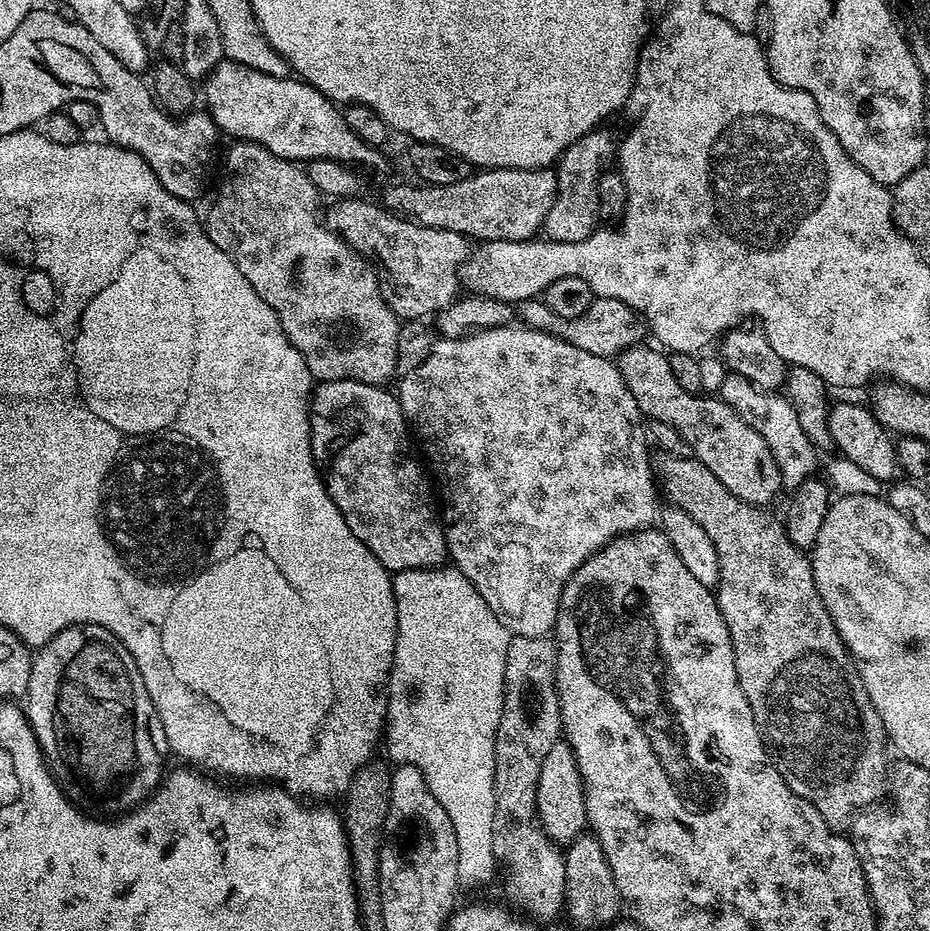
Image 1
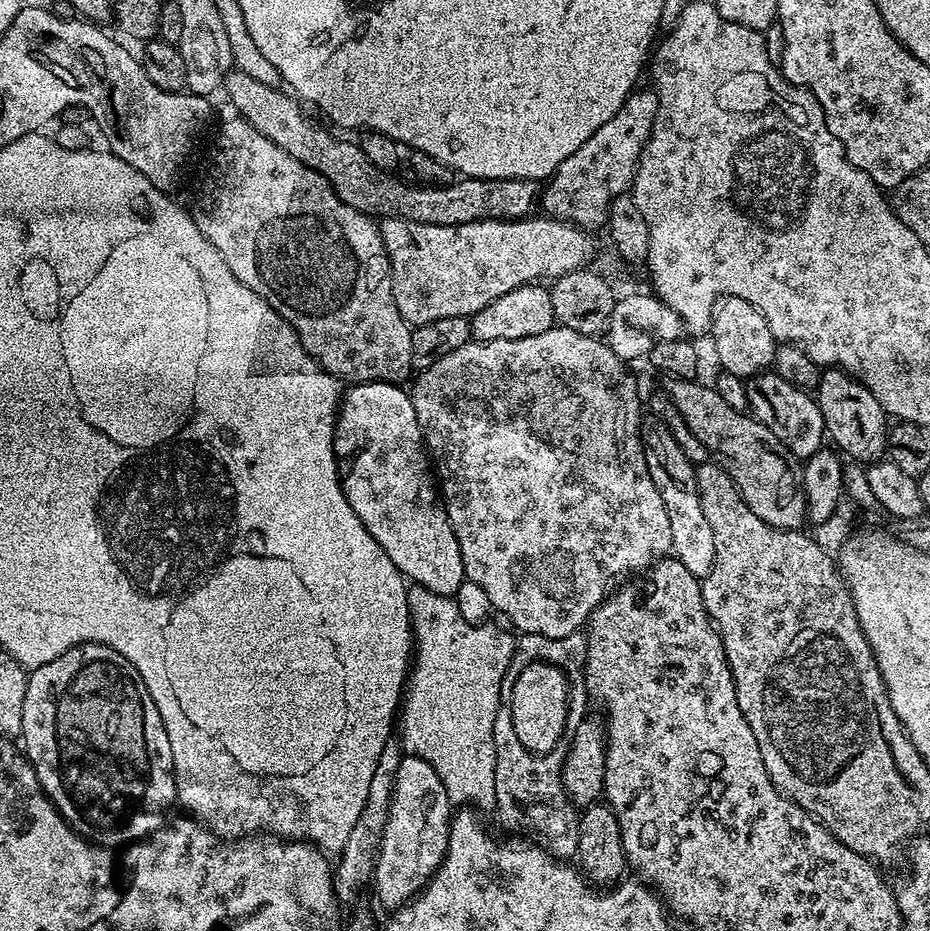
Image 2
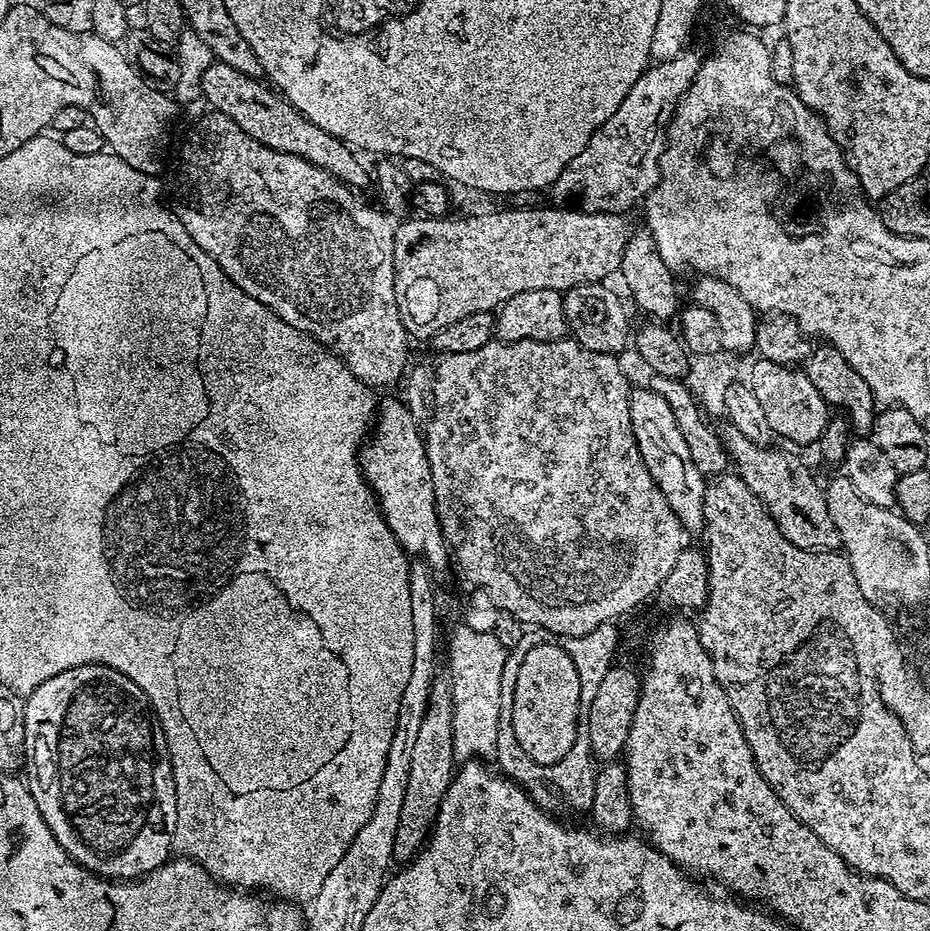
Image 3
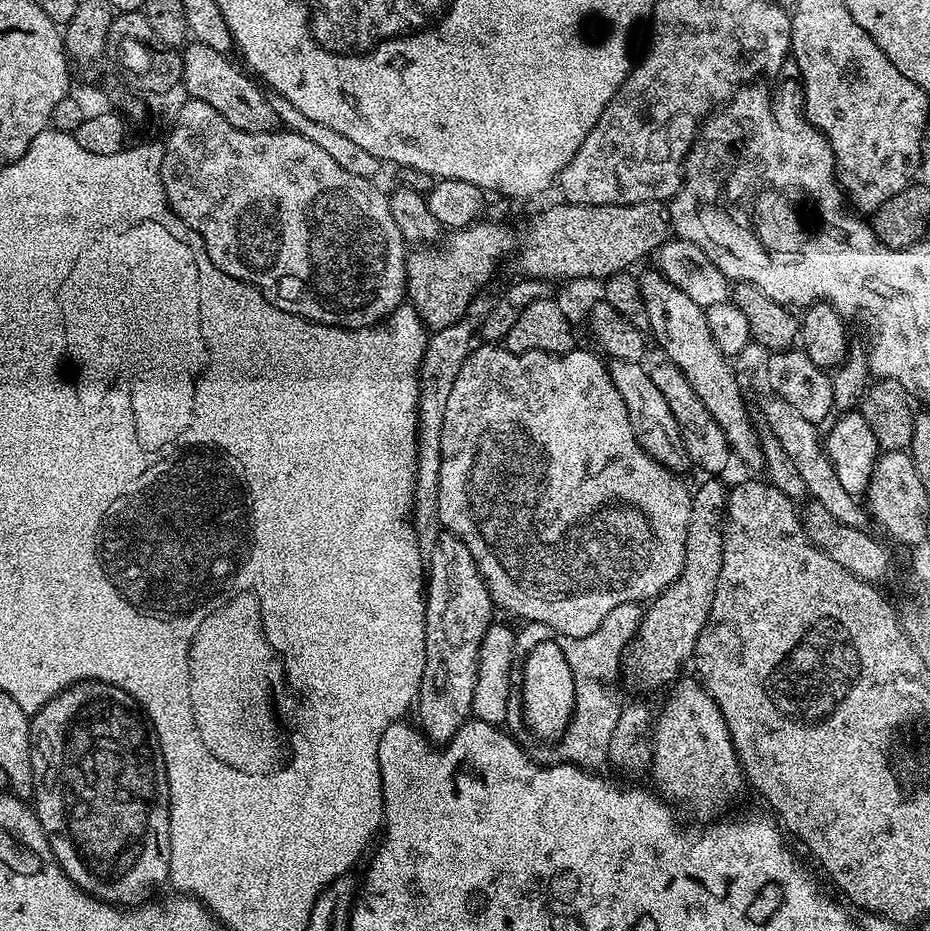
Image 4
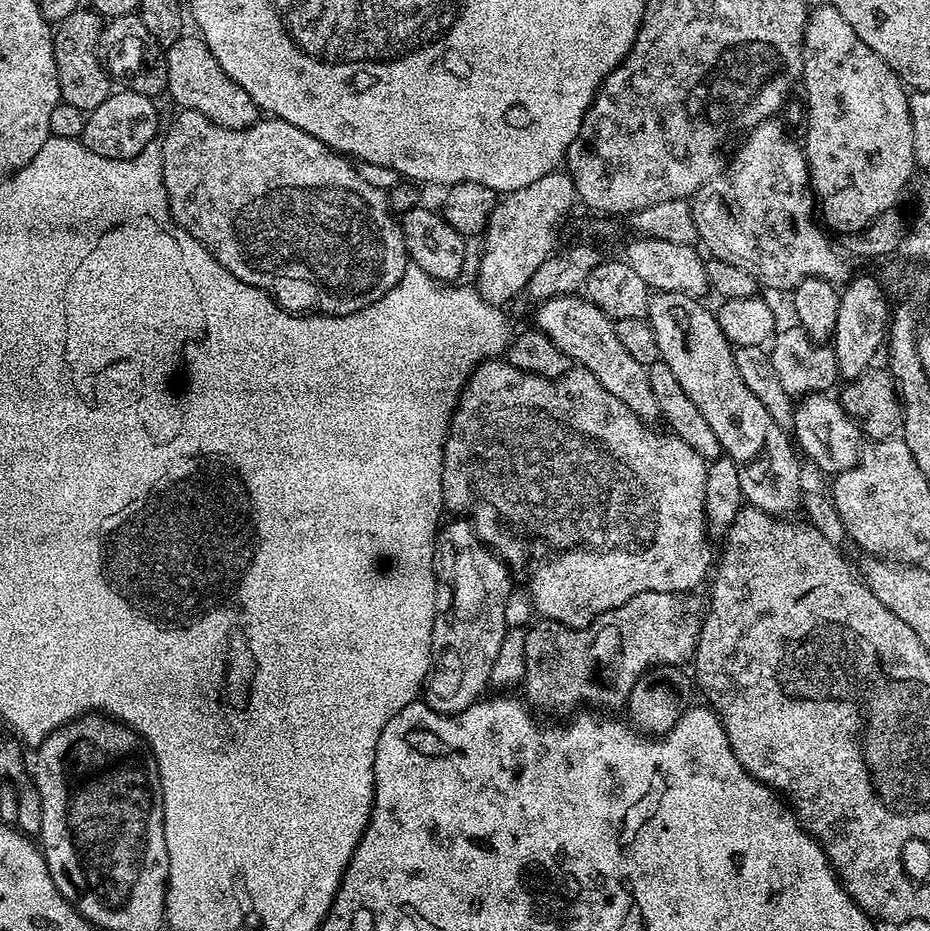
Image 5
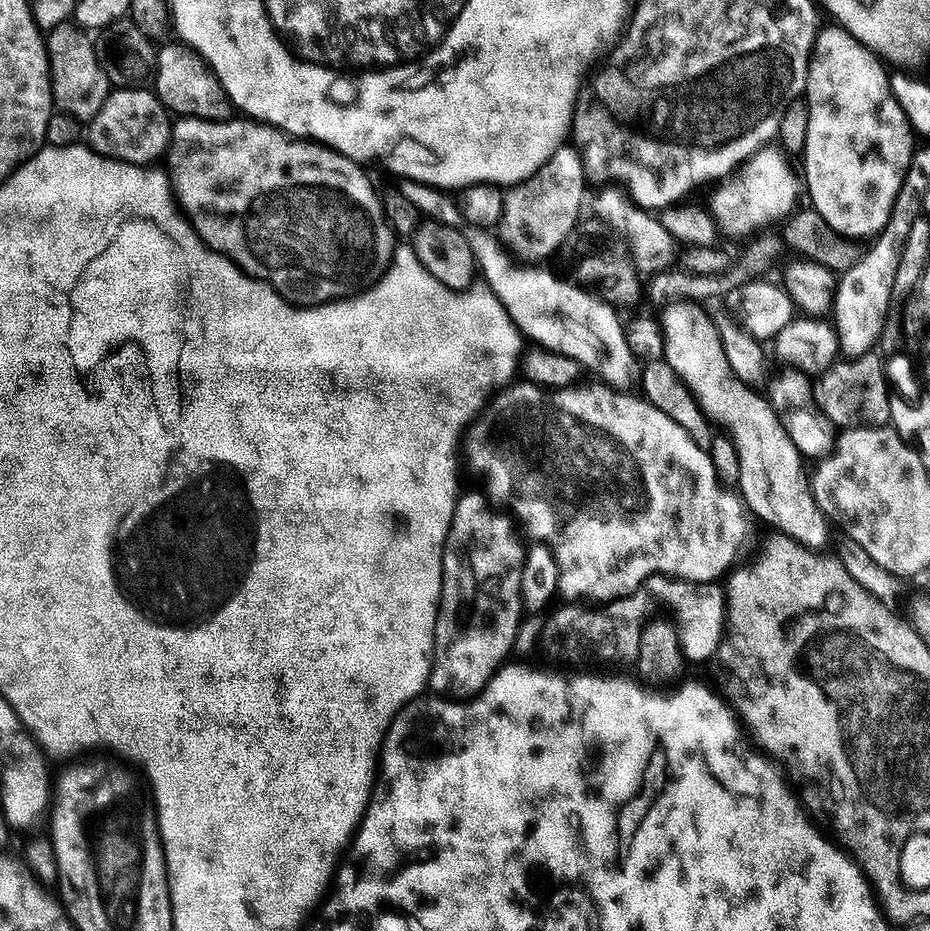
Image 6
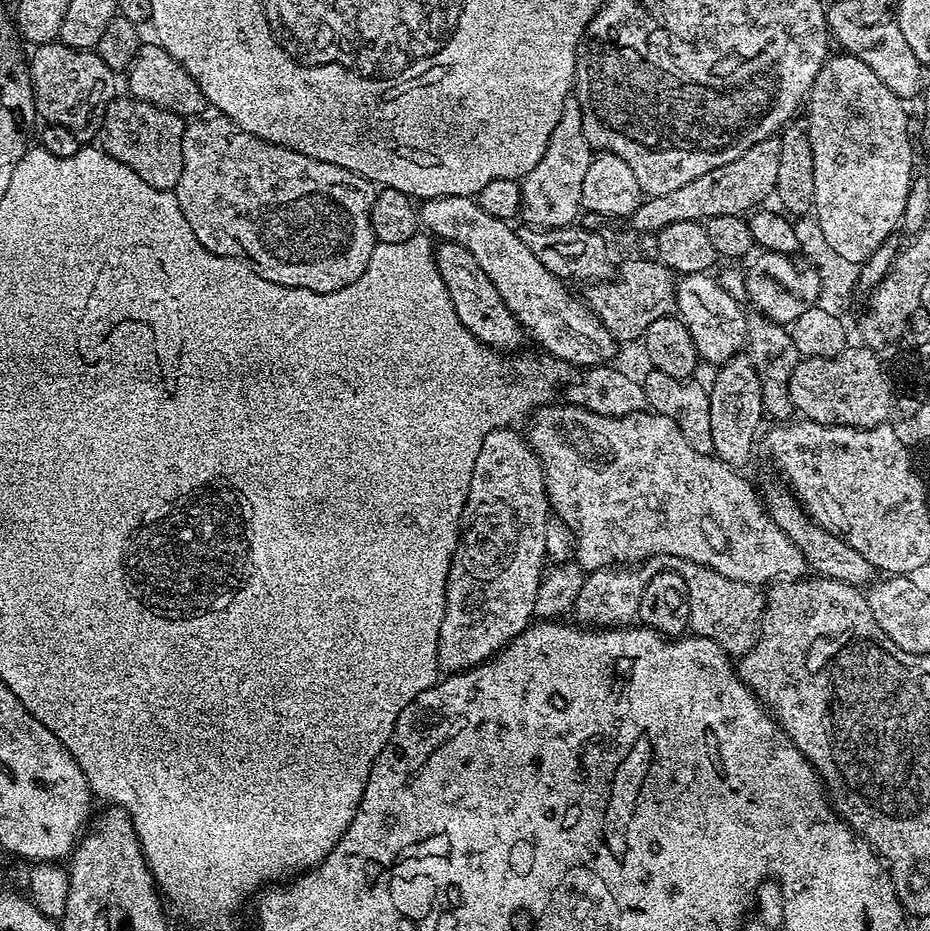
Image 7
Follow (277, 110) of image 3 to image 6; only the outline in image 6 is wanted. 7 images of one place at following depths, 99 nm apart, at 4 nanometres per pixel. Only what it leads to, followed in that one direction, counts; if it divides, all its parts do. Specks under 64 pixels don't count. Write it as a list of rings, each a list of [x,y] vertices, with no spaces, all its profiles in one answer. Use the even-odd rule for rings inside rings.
[[[175,42],[162,47],[156,54],[154,69],[154,91],[169,113],[180,118],[197,116],[200,120],[226,120],[230,116],[230,104],[224,88],[204,59],[193,52],[187,44]]]

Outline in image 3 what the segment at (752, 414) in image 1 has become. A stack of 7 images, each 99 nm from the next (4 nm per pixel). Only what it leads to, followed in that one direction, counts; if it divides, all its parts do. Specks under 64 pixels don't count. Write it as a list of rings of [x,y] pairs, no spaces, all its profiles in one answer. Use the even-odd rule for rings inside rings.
[[[757,359],[752,368],[751,387],[763,407],[769,426],[777,437],[785,436],[796,444],[815,445],[830,417],[830,406],[818,394],[814,382],[799,367]]]

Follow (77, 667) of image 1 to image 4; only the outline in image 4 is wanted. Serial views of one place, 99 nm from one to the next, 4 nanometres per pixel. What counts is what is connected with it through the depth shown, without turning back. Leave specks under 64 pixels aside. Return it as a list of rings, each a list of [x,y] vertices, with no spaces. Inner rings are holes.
[[[80,680],[76,684],[68,685],[66,690],[62,690],[54,698],[50,698],[50,702],[46,702],[42,705],[39,710],[34,713],[30,720],[30,727],[32,729],[32,738],[34,741],[34,752],[37,757],[40,756],[44,759],[44,777],[39,777],[38,787],[34,792],[34,811],[36,817],[40,820],[40,825],[44,827],[44,833],[48,836],[48,841],[52,847],[52,853],[54,858],[58,862],[58,866],[61,870],[68,875],[70,882],[74,882],[74,886],[78,886],[84,891],[88,896],[92,896],[95,900],[105,900],[107,904],[114,904],[117,906],[135,906],[137,904],[143,904],[145,902],[151,901],[152,896],[156,891],[159,890],[163,884],[167,885],[169,883],[168,878],[168,867],[170,866],[170,794],[168,793],[168,779],[166,778],[166,766],[164,765],[164,759],[162,758],[162,750],[160,749],[160,743],[156,737],[156,732],[152,728],[152,723],[148,721],[147,716],[144,715],[144,709],[141,708],[140,703],[137,702],[135,698],[132,697],[126,690],[122,690],[118,686],[113,684],[107,684],[101,680]]]

